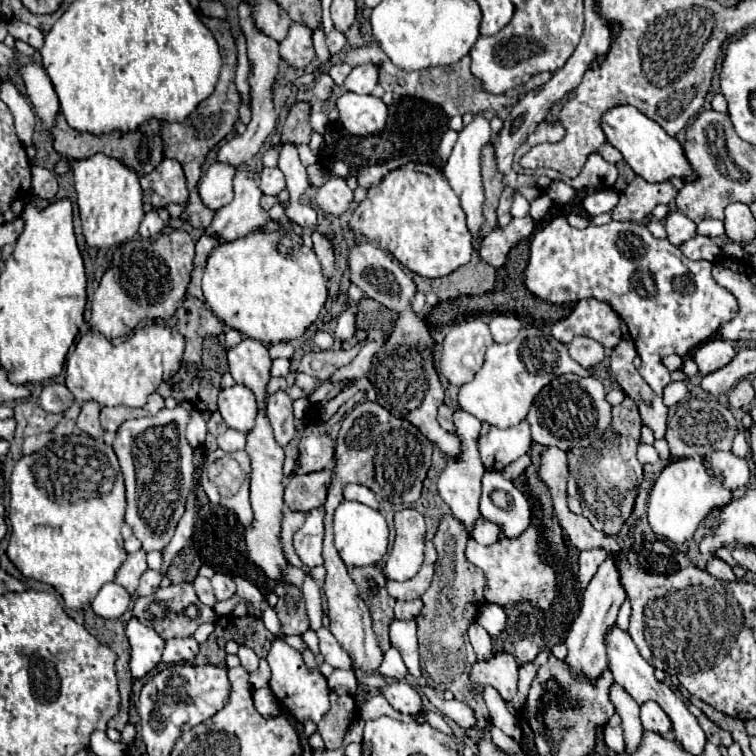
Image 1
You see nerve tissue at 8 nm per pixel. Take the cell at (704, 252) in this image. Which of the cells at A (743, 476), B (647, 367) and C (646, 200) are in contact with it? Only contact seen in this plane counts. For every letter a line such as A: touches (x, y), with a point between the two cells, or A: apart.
A: apart
B: touches (693, 259)
C: apart

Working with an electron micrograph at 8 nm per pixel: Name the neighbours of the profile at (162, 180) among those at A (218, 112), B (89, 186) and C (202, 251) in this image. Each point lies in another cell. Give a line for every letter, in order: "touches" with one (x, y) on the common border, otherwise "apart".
A: touches (184, 175)
B: touches (141, 190)
C: apart

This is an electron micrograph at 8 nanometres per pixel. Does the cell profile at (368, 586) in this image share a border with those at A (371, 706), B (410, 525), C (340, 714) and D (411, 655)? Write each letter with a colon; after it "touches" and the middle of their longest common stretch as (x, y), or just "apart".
A: apart
B: touches (383, 574)
C: apart
D: touches (388, 634)

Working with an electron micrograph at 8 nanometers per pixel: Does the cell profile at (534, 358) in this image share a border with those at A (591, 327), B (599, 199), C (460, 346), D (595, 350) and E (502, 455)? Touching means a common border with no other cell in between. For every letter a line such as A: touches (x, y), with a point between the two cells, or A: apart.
A: touches (555, 337)
B: apart
C: touches (480, 368)
D: touches (577, 361)
E: touches (507, 427)

